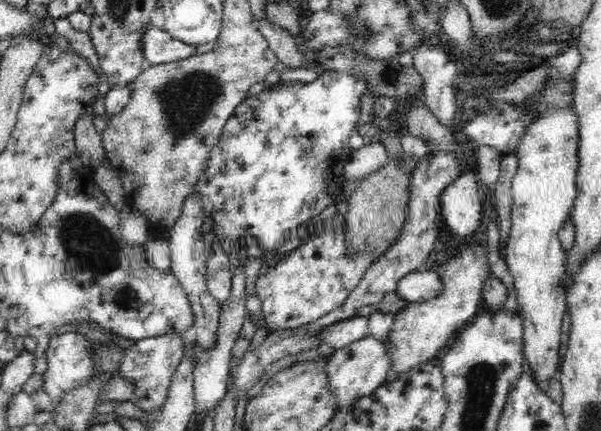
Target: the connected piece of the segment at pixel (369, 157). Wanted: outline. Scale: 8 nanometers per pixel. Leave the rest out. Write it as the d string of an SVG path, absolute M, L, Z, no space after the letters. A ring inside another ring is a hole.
M365 143L360 149L351 152L349 161L343 166L344 175L349 181L361 181L382 168L387 158L383 143Z

